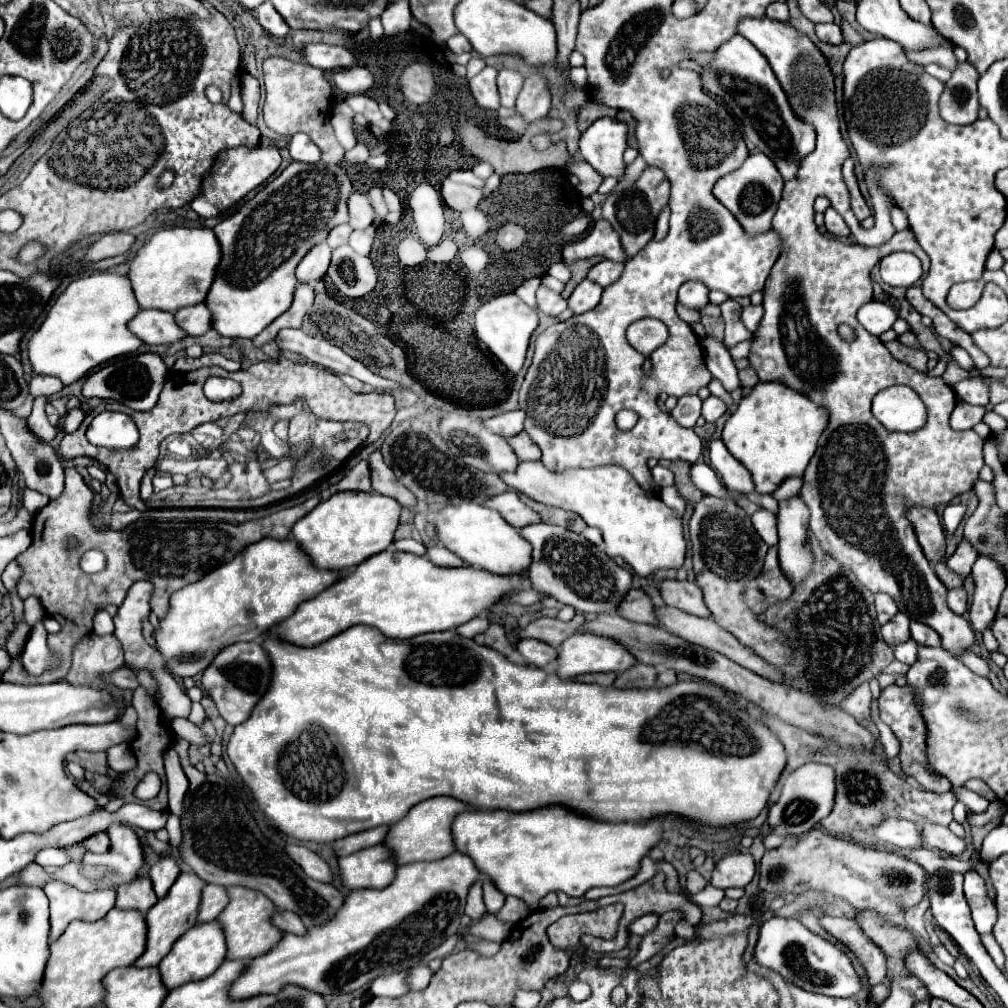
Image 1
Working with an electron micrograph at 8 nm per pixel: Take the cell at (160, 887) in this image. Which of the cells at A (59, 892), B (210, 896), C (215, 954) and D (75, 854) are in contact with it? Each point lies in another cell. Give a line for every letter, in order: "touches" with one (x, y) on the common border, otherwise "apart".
A: apart
B: apart
C: apart
D: apart

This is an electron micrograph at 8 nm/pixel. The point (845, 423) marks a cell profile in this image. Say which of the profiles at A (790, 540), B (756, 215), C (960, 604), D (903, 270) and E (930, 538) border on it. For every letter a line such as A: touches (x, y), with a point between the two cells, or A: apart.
A: touches (808, 509)
B: touches (777, 205)
C: touches (949, 607)
D: touches (906, 251)
E: touches (916, 534)

